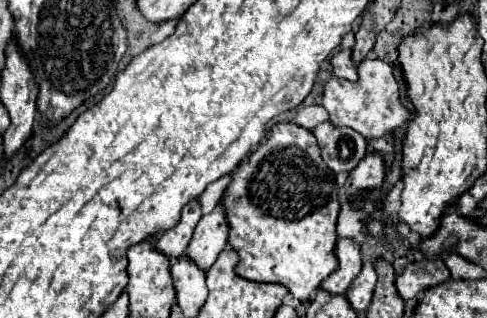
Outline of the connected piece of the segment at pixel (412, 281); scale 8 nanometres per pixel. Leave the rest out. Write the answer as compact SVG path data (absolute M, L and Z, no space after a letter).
M421 259L415 263L409 263L403 273L397 277L397 291L407 301L411 297L417 297L417 293L435 287L449 279L449 269L441 259Z

